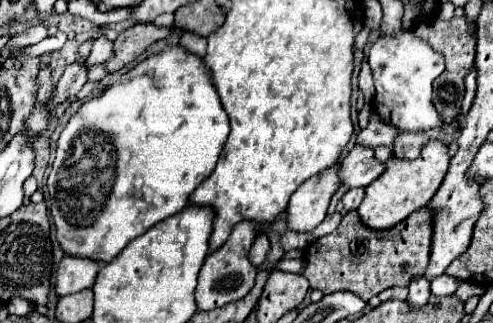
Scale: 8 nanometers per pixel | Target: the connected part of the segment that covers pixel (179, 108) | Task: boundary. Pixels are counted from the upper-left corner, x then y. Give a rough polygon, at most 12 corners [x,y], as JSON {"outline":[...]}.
{"outline":[[201,57],[87,101],[47,179],[59,297],[179,213],[229,117]]}

